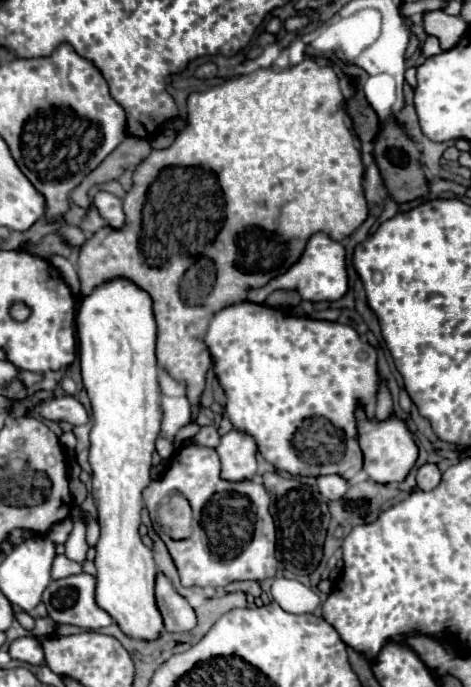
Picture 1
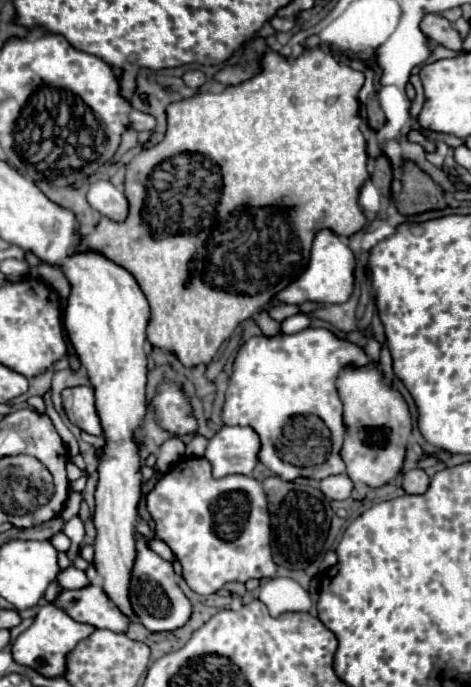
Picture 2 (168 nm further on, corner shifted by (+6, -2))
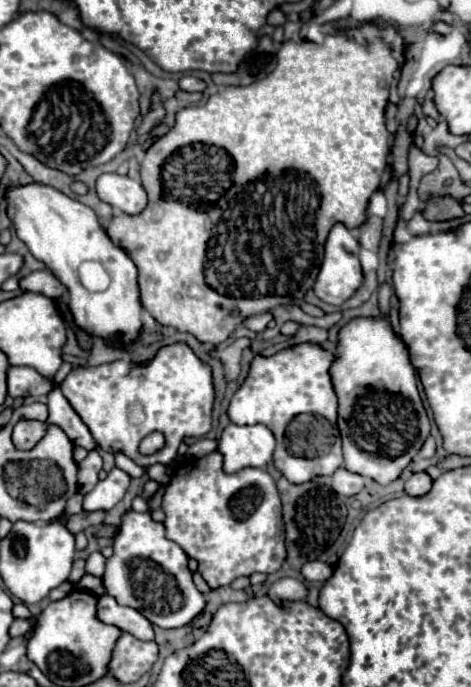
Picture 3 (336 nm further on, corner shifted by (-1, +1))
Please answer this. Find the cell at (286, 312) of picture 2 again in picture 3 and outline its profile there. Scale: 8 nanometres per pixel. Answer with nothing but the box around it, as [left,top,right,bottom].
[245,312,273,333]

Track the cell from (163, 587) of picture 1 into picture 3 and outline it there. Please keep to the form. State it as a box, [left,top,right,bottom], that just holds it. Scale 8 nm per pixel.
[103,514,205,628]

